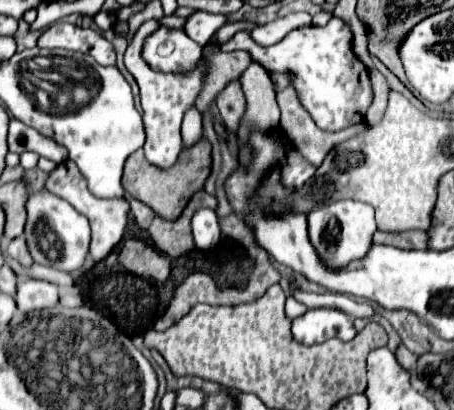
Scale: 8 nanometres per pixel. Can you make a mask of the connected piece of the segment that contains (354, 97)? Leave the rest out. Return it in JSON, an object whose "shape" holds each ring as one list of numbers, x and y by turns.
{"shape":[[331,18,323,28,305,26,291,30,281,42,273,46,259,46,251,38,251,30,241,30,229,42,225,42,221,50,247,50,255,62,263,64,263,68,293,74,293,86,299,92,307,112,313,116,315,124,321,130,337,132,361,122,373,100,367,68,359,58,355,58,351,42,353,32,349,30,349,26,339,18]]}

